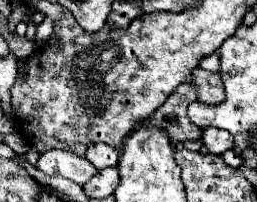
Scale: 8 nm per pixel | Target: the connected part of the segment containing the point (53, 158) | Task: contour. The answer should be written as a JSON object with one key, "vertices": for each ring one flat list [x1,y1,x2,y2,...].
{"vertices":[[48,150,40,154,36,168,50,176,60,174,64,178,70,178,80,186,86,184,98,172,94,166,90,166,86,158,76,156,74,152,68,152,68,150]]}

